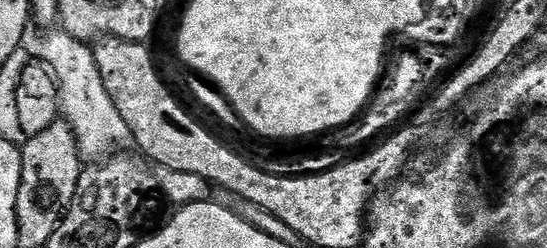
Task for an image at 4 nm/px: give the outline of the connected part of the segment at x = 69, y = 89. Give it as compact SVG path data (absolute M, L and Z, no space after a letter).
M28 26L22 35L22 46L31 59L39 60L54 69L59 85L60 112L74 132L78 151L83 157L106 158L117 149L114 148L117 144L131 143L128 126L124 118L120 118L120 110L116 110L112 98L108 98L108 90L104 90L93 49L85 41L72 38L61 30L41 30Z

